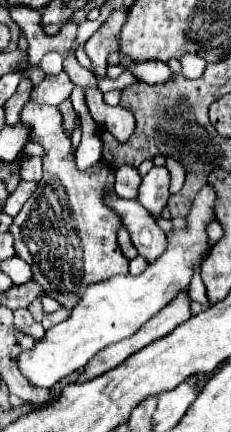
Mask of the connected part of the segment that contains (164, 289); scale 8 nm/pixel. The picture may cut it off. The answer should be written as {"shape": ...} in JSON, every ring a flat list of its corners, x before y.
{"shape":[[205,184,197,194,191,212,185,218,187,226,167,232,167,250,157,258,157,262,149,264,137,276,123,274,89,286,89,290,85,290,81,302,71,310,71,316,65,322,49,328,45,332,45,338,37,342,33,350,19,354,17,364,21,372,29,378,29,382,39,388,51,388,57,380,83,368,105,346,133,336,177,294,185,292,193,278,193,268,201,264,211,252,207,226,215,220,215,202,215,186]]}

